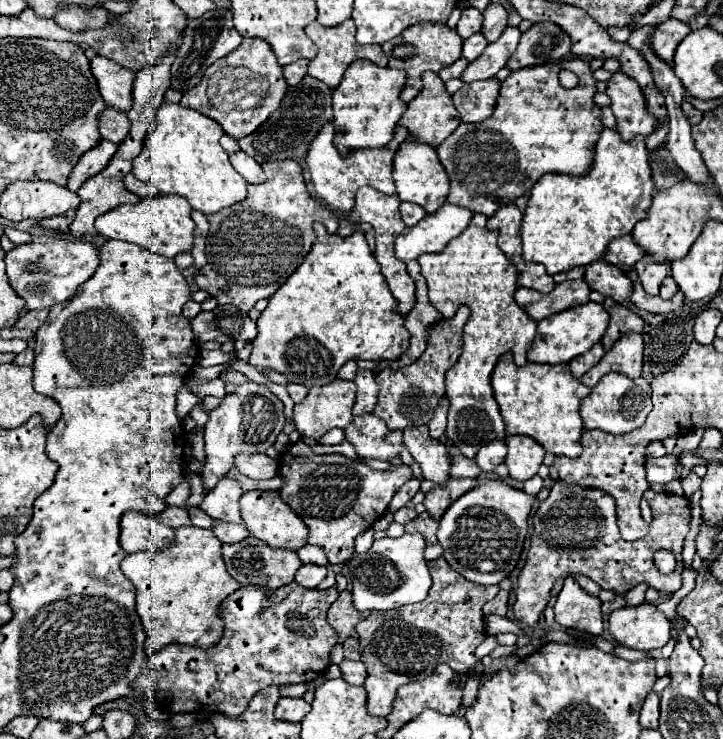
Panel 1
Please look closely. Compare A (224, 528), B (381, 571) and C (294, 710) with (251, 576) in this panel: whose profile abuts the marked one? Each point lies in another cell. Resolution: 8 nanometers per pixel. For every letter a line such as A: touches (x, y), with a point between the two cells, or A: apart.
A: touches (237, 542)
B: apart
C: apart

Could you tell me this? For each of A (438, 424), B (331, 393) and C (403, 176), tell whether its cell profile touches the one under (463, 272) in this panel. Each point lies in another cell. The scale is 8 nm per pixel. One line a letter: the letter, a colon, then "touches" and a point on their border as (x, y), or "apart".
A: touches (447, 412)
B: apart
C: apart

